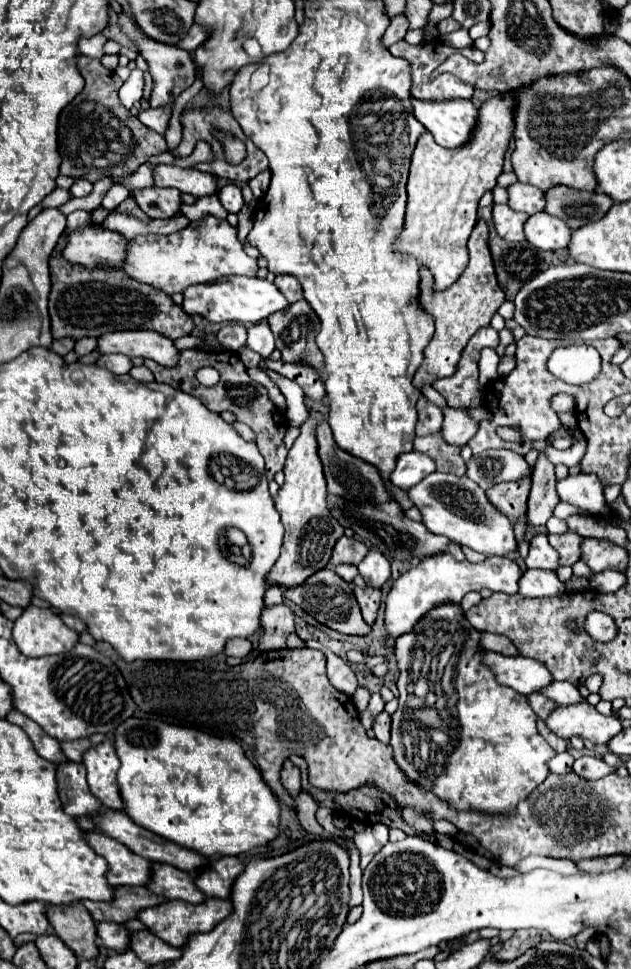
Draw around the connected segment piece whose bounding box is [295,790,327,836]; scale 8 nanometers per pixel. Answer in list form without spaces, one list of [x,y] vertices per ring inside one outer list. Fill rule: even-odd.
[[[301,790],[299,796],[295,798],[295,806],[297,806],[297,818],[301,822],[301,826],[315,836],[327,836],[325,830],[317,824],[315,820],[315,812],[317,812],[317,802],[309,796],[309,792]]]

